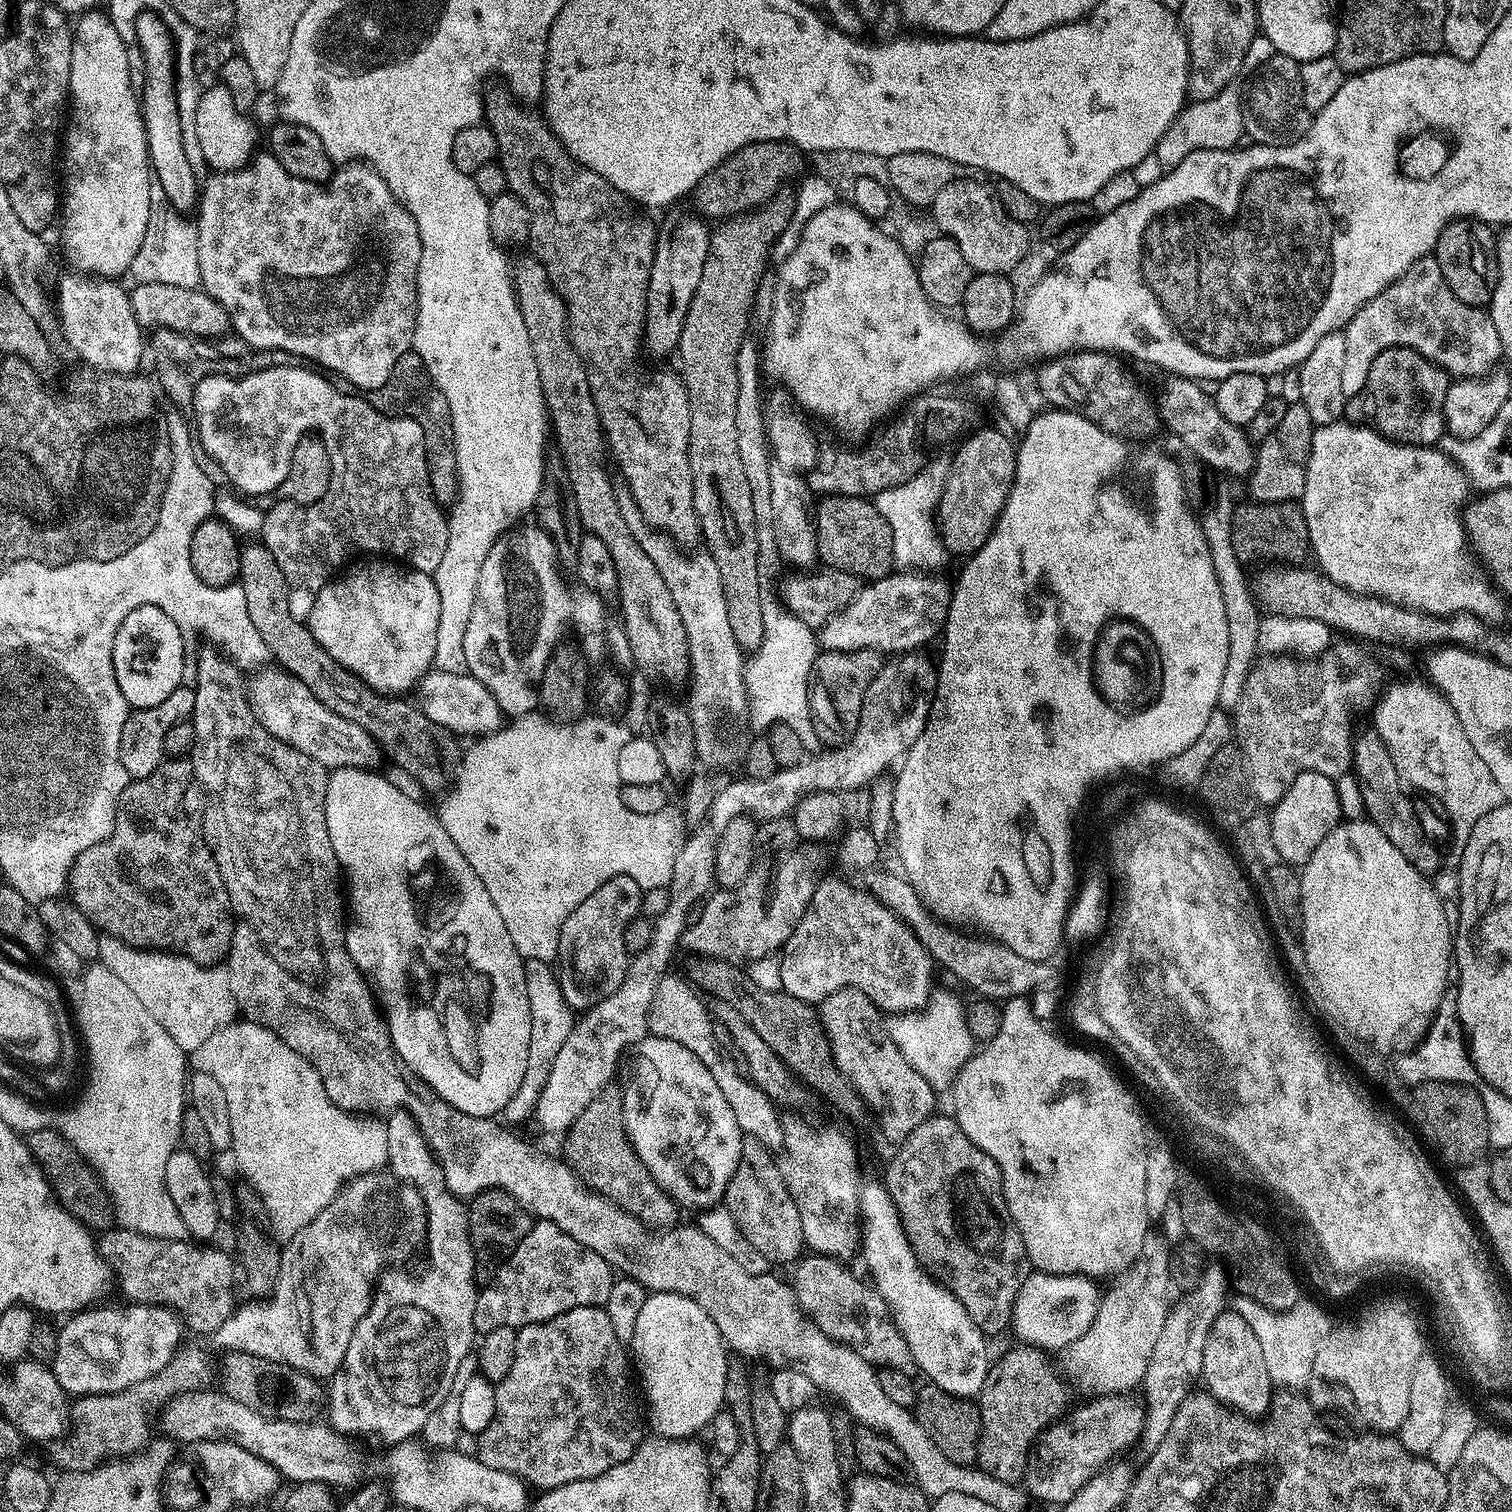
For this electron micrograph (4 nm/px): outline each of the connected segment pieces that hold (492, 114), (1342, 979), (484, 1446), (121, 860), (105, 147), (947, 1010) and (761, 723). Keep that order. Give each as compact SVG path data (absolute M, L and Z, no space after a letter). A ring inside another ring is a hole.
M507 87L492 88L488 93L482 96L482 116L489 128L491 128L496 139L496 154L498 163L502 171L506 174L508 183L508 192L517 196L520 201L527 206L532 215L532 225L527 243L532 244L531 255L540 261L545 267L549 281L556 289L557 294L564 300L568 310L568 328L569 337L576 348L576 352L587 364L589 384L592 387L594 406L597 407L598 418L601 420L601 426L606 433L606 444L616 455L616 460L620 463L620 472L624 475L624 480L628 483L627 491L634 498L634 502L639 506L640 512L644 515L644 521L653 528L664 533L665 536L671 536L677 544L687 546L687 544L700 544L702 537L700 535L700 520L694 510L692 501L692 475L690 474L690 462L688 461L688 443L690 442L690 398L684 385L683 379L679 375L656 376L653 380L648 380L643 384L640 381L640 372L636 369L636 359L642 356L642 341L644 339L644 311L646 310L646 290L648 289L648 279L650 270L654 262L654 250L656 249L657 225L651 224L645 213L633 201L629 200L623 192L620 192L613 186L602 174L590 170L586 165L578 163L564 149L564 143L552 132L551 125L535 107L521 102Z
M1367 818L1344 820L1337 824L1333 832L1322 838L1318 850L1310 854L1300 872L1302 886L1300 916L1305 919L1307 927L1308 961L1311 961L1311 967L1315 971L1315 987L1327 1006L1352 1025L1358 1038L1381 1054L1411 1052L1423 1040L1428 1033L1428 1027L1432 1025L1432 1015L1450 984L1450 969L1454 964L1454 928L1446 922L1445 901L1440 900L1439 894L1432 889L1432 884L1428 880L1431 879L1425 873L1414 870L1414 866L1410 866L1410 862L1402 858L1402 850L1395 848L1390 838L1386 838L1386 834L1382 834L1382 830L1378 830L1378 826Z
M582 1306L574 1310L566 1310L566 1314L558 1314L546 1322L538 1322L519 1329L514 1346L514 1362L510 1362L510 1374L506 1374L506 1378L502 1378L496 1384L494 1418L490 1422L490 1426L486 1426L486 1430L479 1432L477 1440L480 1441L477 1442L476 1449L474 1449L475 1455L486 1466L490 1466L490 1470L506 1470L506 1474L514 1474L536 1490L566 1486L570 1482L606 1474L606 1470L610 1470L610 1466L618 1466L618 1462L626 1462L626 1458L630 1458L630 1454L634 1454L634 1450L638 1450L638 1446L646 1438L646 1424L642 1419L641 1405L640 1408L636 1405L636 1396L632 1393L634 1376L633 1373L632 1376L628 1373L628 1364L630 1368L630 1356L626 1351L625 1341L620 1340L618 1334L614 1332L614 1322L610 1322L608 1313L603 1307Z
M168 758L157 766L154 774L129 782L120 795L112 833L107 840L90 846L90 850L78 856L72 863L68 884L70 892L72 888L72 903L99 929L114 935L111 937L133 946L175 952L199 964L216 966L227 957L228 947L232 945L234 917L212 851L186 815L186 797L193 780L191 759Z
M88 12L75 21L72 38L72 57L70 58L70 119L66 124L66 131L62 136L62 212L64 216L64 244L70 255L76 259L77 269L88 274L116 274L127 273L134 262L134 254L138 254L138 246L142 246L142 238L146 234L146 222L150 222L150 186L154 183L152 169L148 162L148 143L144 129L144 114L138 92L132 89L132 68L128 65L129 45L114 30L111 17L98 12Z
M933 991L928 998L928 1005L921 1011L911 1016L901 1017L896 1028L891 1029L892 1040L902 1050L906 1062L930 1086L937 1094L944 1094L951 1089L956 1075L962 1070L962 1066L974 1055L974 1041L966 1026L965 1005L960 1004L956 996L948 992Z
M770 592L762 600L762 646L745 663L744 681L747 684L749 723L753 729L765 729L773 724L784 724L797 734L805 753L819 751L820 735L811 716L808 685L812 666L818 655L815 631L785 608Z

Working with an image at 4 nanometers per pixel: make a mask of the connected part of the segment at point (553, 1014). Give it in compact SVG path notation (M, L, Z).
M525 959L524 973L526 974L526 998L530 998L530 1050L526 1054L526 1074L522 1074L518 1094L514 1094L510 1102L506 1102L502 1113L503 1119L509 1125L520 1123L535 1111L540 1090L550 1074L550 1066L554 1058L558 1058L558 1050L562 1050L562 1042L570 1038L570 1030L574 1023L574 1009L562 994L557 969L546 961Z

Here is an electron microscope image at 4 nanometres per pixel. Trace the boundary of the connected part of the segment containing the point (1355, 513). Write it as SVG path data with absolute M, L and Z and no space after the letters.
M1337 422L1313 427L1310 452L1306 462L1304 495L1300 497L1298 503L1306 518L1311 555L1314 560L1316 556L1317 562L1320 563L1319 571L1339 588L1344 588L1347 592L1356 592L1359 596L1376 596L1377 599L1384 600L1387 604L1396 604L1400 608L1424 612L1427 616L1467 614L1476 617L1480 622L1500 620L1504 616L1503 599L1505 597L1494 587L1489 573L1482 567L1481 561L1474 555L1473 549L1466 539L1466 524L1462 519L1462 513L1469 503L1468 492L1470 493L1470 485L1463 469L1447 454L1440 451L1439 447L1399 444L1397 440L1388 440L1382 434L1364 428L1360 424Z

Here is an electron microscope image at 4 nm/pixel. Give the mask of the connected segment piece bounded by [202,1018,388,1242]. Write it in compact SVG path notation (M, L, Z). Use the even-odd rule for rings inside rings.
M243 1018L222 1026L206 1038L202 1049L203 1071L218 1078L226 1090L226 1103L230 1105L232 1148L236 1160L249 1182L256 1187L264 1212L268 1215L270 1231L277 1240L286 1242L302 1230L344 1189L349 1180L368 1172L383 1169L388 1163L386 1130L374 1118L357 1118L343 1112L326 1094L318 1070L302 1054L290 1050L278 1034Z

